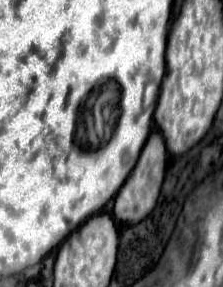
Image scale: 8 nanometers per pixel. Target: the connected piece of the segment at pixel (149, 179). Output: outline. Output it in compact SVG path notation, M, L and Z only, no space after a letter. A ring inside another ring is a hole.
M152 131L150 139L146 139L146 147L142 147L142 155L138 157L134 171L130 173L130 179L126 179L126 183L122 185L122 191L118 191L118 195L114 197L114 217L120 223L138 223L146 215L150 215L150 211L156 205L158 193L160 193L166 161L168 161L166 143L164 143L160 131ZM146 205L148 205L148 209L146 209Z

